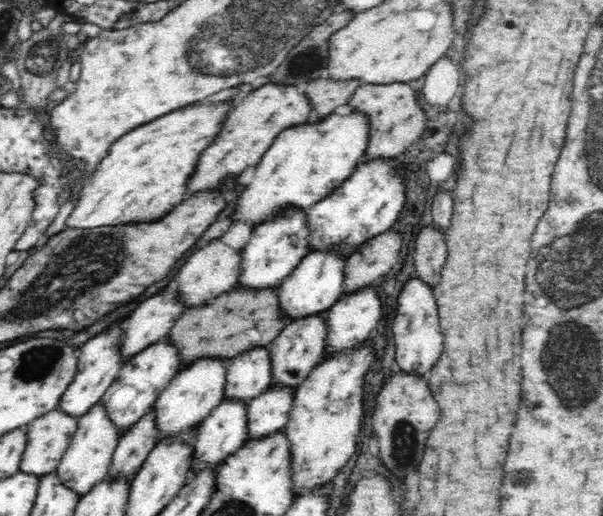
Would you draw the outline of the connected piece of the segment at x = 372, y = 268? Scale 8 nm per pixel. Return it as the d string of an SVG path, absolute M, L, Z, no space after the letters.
M392 227L386 233L370 238L347 258L342 295L358 292L370 284L381 281L398 262L402 236Z

